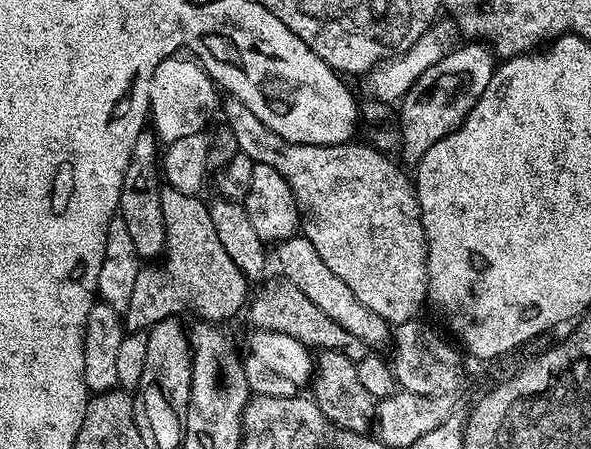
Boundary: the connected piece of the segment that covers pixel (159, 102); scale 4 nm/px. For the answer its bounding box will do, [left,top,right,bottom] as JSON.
[149,55,220,143]

